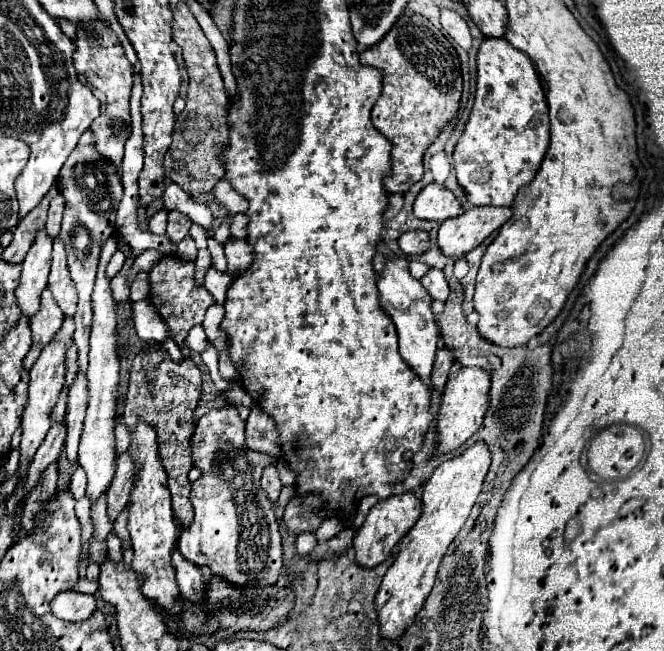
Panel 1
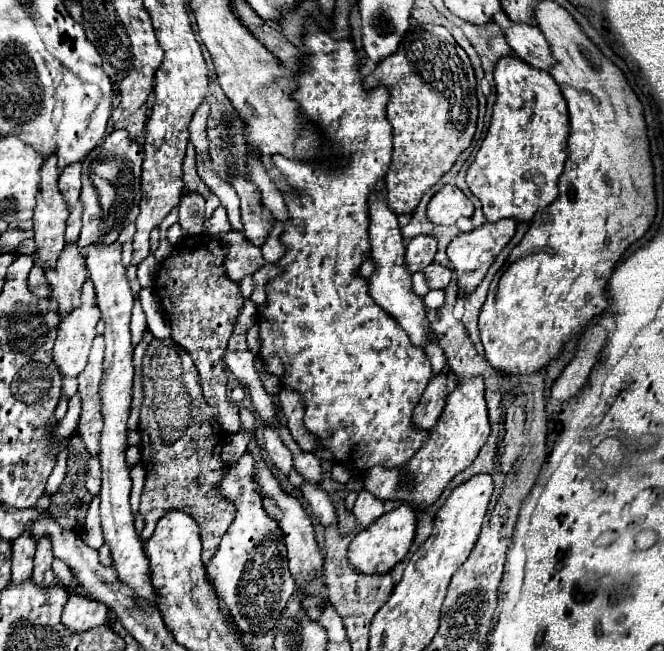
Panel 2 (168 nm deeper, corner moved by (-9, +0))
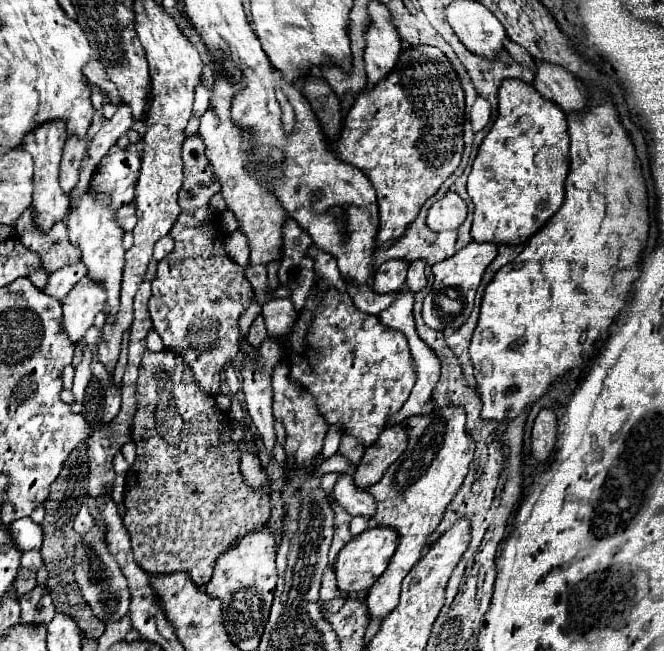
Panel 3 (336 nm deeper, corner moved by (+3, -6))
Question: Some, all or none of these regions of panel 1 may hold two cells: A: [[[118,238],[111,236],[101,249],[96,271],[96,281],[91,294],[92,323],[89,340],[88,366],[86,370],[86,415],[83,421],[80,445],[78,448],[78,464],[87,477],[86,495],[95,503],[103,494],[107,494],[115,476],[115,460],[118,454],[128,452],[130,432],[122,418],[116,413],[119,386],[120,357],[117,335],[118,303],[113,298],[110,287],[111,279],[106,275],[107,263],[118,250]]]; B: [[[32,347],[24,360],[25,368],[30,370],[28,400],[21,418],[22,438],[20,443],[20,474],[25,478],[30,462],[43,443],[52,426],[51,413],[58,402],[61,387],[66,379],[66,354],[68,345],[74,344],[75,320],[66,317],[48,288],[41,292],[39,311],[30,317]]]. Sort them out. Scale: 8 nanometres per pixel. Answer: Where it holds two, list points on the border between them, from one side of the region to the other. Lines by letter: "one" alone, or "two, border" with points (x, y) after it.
A: two, border (117, 417), (114, 427), (115, 450), (117, 454)
B: two, border (64, 317), (61, 326), (40, 351), (30, 369)

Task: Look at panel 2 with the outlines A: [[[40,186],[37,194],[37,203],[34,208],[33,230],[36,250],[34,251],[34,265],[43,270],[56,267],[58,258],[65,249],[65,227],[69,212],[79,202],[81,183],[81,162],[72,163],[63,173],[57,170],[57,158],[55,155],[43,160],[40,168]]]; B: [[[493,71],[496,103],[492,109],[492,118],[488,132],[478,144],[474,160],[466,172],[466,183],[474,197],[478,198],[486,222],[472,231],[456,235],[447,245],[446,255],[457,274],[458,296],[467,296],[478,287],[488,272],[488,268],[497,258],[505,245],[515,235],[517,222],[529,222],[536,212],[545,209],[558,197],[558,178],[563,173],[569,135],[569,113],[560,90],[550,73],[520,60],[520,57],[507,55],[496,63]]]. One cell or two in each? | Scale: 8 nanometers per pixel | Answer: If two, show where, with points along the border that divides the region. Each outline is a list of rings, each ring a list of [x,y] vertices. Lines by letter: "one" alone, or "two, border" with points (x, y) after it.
A: two, border (59, 174), (57, 180), (58, 190), (69, 211)
B: two, border (486, 220), (495, 221), (500, 218), (510, 217), (516, 222)

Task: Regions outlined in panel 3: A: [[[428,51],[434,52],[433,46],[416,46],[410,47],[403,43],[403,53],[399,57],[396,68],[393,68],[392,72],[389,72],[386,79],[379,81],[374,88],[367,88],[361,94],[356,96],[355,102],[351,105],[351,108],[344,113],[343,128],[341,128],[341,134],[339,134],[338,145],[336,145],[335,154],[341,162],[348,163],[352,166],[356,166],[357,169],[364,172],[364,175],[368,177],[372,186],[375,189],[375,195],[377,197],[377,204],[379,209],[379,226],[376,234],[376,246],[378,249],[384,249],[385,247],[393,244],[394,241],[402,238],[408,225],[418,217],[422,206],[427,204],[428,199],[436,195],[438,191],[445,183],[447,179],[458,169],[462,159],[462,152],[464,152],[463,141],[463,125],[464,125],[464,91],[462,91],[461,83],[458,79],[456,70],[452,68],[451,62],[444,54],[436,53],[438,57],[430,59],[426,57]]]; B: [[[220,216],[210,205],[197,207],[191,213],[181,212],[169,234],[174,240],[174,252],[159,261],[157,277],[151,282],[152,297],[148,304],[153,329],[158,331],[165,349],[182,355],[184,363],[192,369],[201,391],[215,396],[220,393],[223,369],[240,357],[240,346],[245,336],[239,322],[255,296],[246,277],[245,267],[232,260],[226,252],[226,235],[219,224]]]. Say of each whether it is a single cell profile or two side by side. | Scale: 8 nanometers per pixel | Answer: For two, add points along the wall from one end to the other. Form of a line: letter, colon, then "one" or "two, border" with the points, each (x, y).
A: one
B: one

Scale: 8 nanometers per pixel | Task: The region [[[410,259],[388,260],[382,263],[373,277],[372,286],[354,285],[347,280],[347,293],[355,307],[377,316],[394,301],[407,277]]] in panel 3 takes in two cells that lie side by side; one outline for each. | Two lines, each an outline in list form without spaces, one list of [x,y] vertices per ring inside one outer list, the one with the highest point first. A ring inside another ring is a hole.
[[[410,259],[388,260],[382,263],[373,277],[371,288],[376,294],[385,295],[387,293],[399,292],[407,277]]]
[[[347,280],[347,293],[352,301],[354,301],[357,309],[374,316],[388,308],[389,304],[398,296],[398,292],[387,293],[385,295],[376,294],[371,286],[354,285],[350,280]]]

